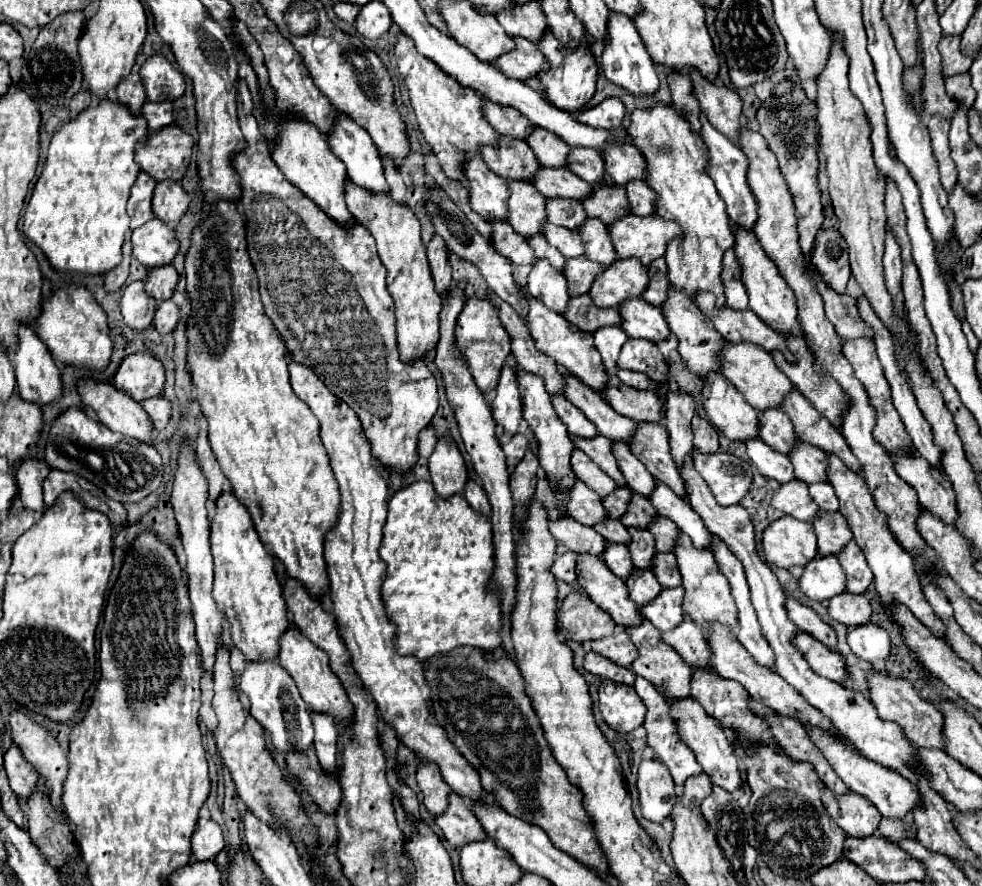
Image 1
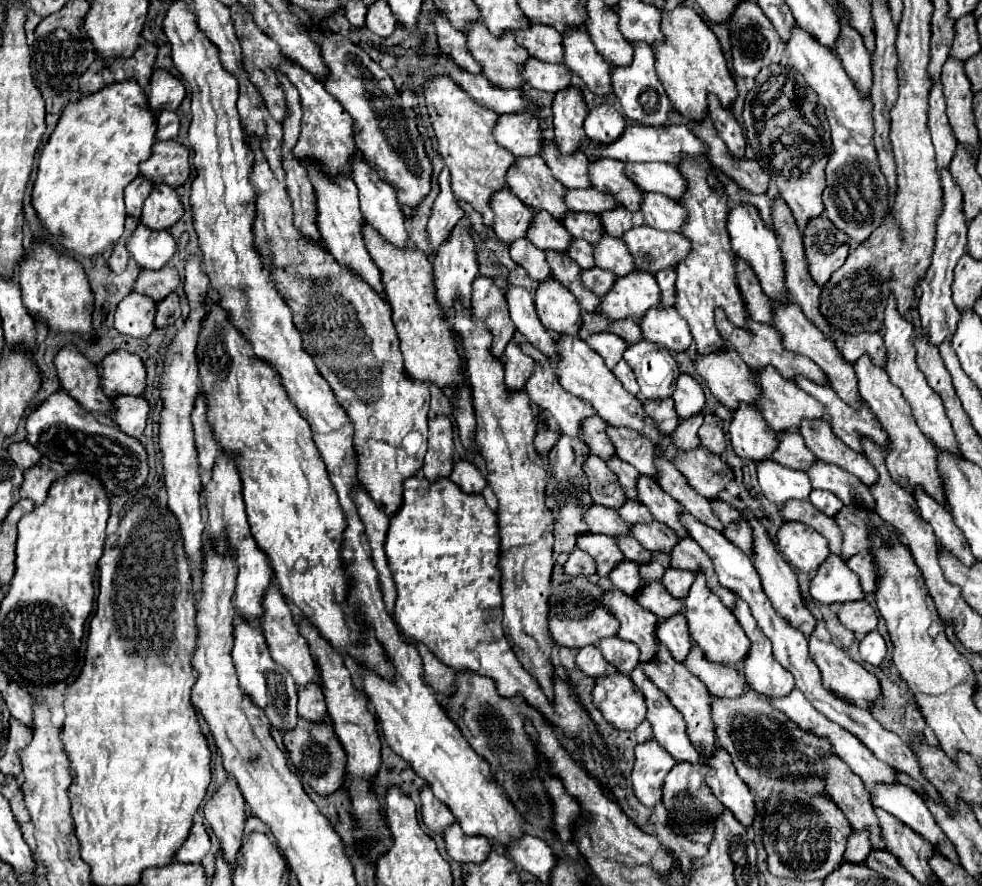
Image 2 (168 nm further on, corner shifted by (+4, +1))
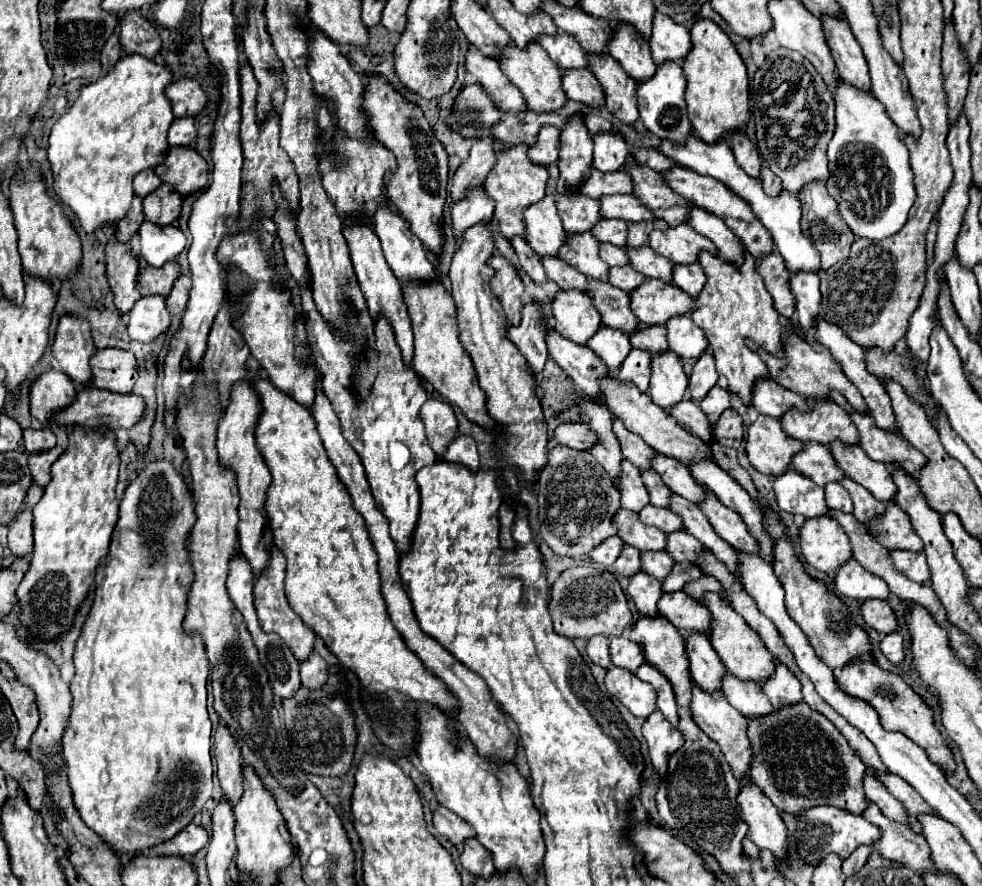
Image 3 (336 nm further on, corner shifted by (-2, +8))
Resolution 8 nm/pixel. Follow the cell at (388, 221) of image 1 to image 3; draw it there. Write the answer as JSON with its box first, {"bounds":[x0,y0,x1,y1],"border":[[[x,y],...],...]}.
{"bounds":[402,282,496,432],"border":[[[438,282],[416,284],[402,290],[414,330],[412,368],[416,370],[418,376],[428,380],[442,398],[458,406],[470,422],[496,432],[496,424],[492,424],[492,416],[488,416],[488,410],[484,408],[486,404],[484,390],[476,384],[476,370],[472,368],[472,358],[468,356],[468,352],[464,352],[464,346],[460,344],[460,330],[458,330],[456,306],[452,296]]]}

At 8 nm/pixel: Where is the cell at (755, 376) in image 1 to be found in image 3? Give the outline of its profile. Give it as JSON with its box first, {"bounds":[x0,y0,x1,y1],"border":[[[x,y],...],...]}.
{"bounds":[782,402,858,446],"border":[[[814,402],[812,412],[802,414],[798,410],[786,412],[782,416],[782,428],[788,436],[800,442],[818,442],[830,446],[834,440],[842,440],[844,444],[858,444],[856,426],[852,424],[846,410],[842,410],[834,402]]]}

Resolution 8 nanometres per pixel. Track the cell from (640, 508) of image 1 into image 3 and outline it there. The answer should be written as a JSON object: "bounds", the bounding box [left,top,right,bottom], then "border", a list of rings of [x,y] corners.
{"bounds":[668,532,704,566],"border":[[[674,532],[668,536],[668,554],[676,560],[676,562],[690,562],[694,566],[696,564],[696,552],[700,552],[700,548],[704,548],[704,544],[700,544],[692,534],[688,532]]]}

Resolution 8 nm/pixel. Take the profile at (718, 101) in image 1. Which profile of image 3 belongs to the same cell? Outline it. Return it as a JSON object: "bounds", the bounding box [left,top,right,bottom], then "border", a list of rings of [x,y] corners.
{"bounds":[730,132,760,180],"border":[[[734,132],[730,138],[730,148],[738,160],[738,166],[754,180],[760,178],[760,156],[756,152],[756,148],[752,146],[752,142],[742,134],[742,132]]]}

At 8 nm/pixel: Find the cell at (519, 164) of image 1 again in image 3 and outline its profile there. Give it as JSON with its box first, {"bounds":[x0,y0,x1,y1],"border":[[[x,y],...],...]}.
{"bounds":[554,192,604,234],"border":[[[554,192],[554,198],[558,202],[558,214],[564,222],[564,230],[570,234],[590,232],[604,218],[600,212],[600,202],[582,196],[580,192],[568,192],[568,194]]]}

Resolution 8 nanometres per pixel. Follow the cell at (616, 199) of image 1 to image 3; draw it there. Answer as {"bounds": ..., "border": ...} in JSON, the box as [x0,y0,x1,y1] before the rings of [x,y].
{"bounds":[628,220,668,248],"border":[[[652,220],[652,222],[632,222],[628,224],[628,246],[640,248],[648,244],[648,232],[652,230],[664,230],[668,228],[668,224],[664,220]]]}

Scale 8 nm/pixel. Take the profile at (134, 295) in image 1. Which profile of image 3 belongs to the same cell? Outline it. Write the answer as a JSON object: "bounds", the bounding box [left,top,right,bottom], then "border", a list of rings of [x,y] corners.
{"bounds":[128,296,170,342],"border":[[[144,296],[128,314],[128,334],[138,342],[152,342],[170,328],[164,296]]]}

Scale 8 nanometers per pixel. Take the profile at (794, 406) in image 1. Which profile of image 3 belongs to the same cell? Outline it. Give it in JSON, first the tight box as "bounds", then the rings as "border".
{"bounds":[830,440,898,502],"border":[[[836,440],[830,446],[830,452],[838,466],[844,470],[844,474],[852,478],[856,484],[862,484],[876,500],[880,502],[894,500],[898,488],[886,464],[870,460],[860,446],[846,446],[840,440]]]}

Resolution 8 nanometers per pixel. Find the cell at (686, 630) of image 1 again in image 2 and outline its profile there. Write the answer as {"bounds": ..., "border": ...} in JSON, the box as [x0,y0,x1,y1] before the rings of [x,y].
{"bounds":[686,643,744,699],"border":[[[696,643],[686,659],[686,669],[694,673],[716,697],[732,699],[744,693],[744,677],[734,667],[726,667],[724,663],[710,663],[710,659],[706,659]]]}

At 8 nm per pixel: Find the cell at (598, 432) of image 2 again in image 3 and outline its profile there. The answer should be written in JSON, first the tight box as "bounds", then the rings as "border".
{"bounds":[614,418,658,472],"border":[[[614,418],[614,434],[620,442],[620,448],[622,448],[622,454],[624,454],[626,460],[630,460],[642,472],[652,470],[652,460],[658,454],[652,446],[648,446],[640,436],[628,432],[624,422],[618,420],[618,418]]]}

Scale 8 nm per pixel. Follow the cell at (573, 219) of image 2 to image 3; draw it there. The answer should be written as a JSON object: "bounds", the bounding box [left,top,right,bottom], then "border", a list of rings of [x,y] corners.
{"bounds":[592,220,628,246],"border":[[[600,220],[596,228],[592,228],[592,234],[600,242],[610,242],[614,246],[626,246],[626,236],[628,236],[628,226],[624,220]]]}

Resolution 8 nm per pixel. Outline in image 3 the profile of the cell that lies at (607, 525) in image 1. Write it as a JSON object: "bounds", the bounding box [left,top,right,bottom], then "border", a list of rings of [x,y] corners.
{"bounds":[642,552,674,580],"border":[[[642,552],[642,566],[644,572],[654,576],[656,580],[666,580],[668,572],[672,572],[674,560],[666,552]]]}

